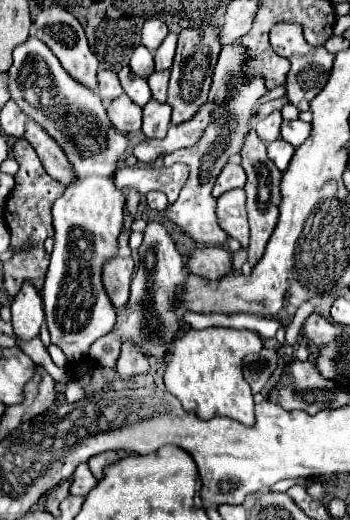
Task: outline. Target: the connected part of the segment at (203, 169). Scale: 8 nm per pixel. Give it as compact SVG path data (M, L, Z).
M239 44L223 46L223 50L219 54L219 62L215 66L213 86L211 86L211 94L209 94L209 100L223 98L223 106L219 106L219 110L215 110L213 122L209 124L203 138L195 146L167 154L167 156L177 156L177 162L183 162L191 168L191 176L189 176L187 184L183 186L177 202L167 206L167 210L165 210L167 218L173 224L177 224L191 240L195 240L203 246L223 246L229 240L227 232L219 228L219 222L215 216L217 200L211 196L211 188L213 188L221 168L227 164L229 156L241 152L245 134L249 130L249 120L253 116L253 106L267 92L263 78L253 78L251 82L239 80L239 78L243 78L247 58L249 56L247 56L247 50L243 46L239 46Z

